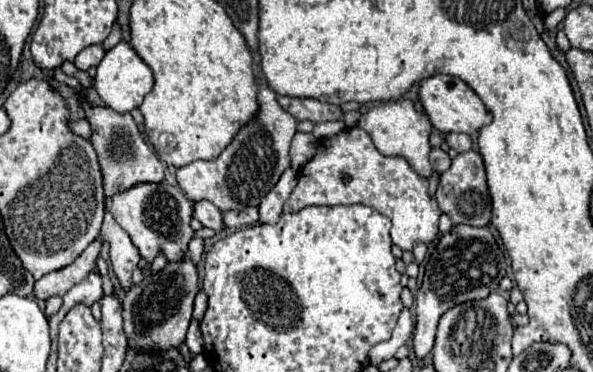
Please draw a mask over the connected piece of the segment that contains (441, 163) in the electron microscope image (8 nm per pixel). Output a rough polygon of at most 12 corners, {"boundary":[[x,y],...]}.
{"boundary":[[441,148],[431,150],[431,166],[443,172],[451,166],[449,154]]}

